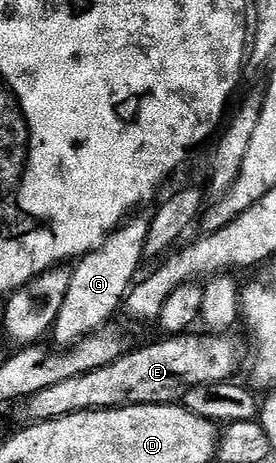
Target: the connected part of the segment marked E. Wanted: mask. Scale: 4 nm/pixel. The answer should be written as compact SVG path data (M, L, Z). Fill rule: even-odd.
M181 334L160 338L157 344L148 344L145 348L125 351L110 366L102 366L98 370L90 370L90 374L78 374L78 378L66 378L66 382L58 382L58 386L50 386L47 390L38 390L38 394L29 396L23 401L22 408L32 422L57 420L79 412L97 412L103 408L125 408L126 406L146 406L147 404L175 404L188 391L200 384L222 383L231 381L240 368L240 359L245 359L246 350L240 345L235 334Z

